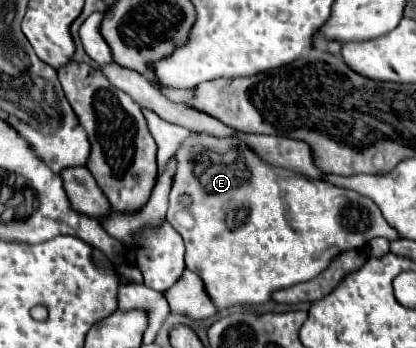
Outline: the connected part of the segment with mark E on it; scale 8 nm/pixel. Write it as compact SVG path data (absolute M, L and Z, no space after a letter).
M191 131L185 143L175 151L175 159L175 175L175 161L169 159L165 171L161 173L151 191L149 205L145 205L135 215L121 215L113 211L101 225L105 225L109 235L117 237L125 247L135 247L135 233L143 227L155 227L165 223L167 211L167 221L185 241L187 269L197 271L197 275L205 279L205 289L209 291L209 297L219 311L231 305L265 303L271 299L273 291L315 279L331 265L331 261L339 253L349 249L363 249L373 237L389 239L389 229L393 229L369 197L363 197L343 187L335 187L325 181L313 181L281 167L271 167L237 137L213 137L207 133Z

